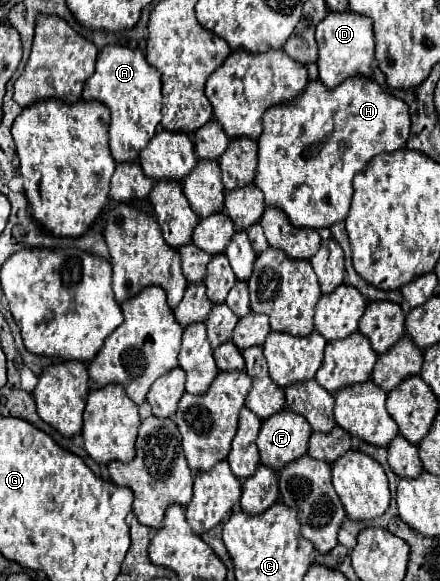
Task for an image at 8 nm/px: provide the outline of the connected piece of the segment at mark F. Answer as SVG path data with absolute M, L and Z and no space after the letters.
M289 409L279 411L263 421L257 437L261 465L273 471L283 469L287 463L303 457L309 447L311 427L303 415L295 415Z

